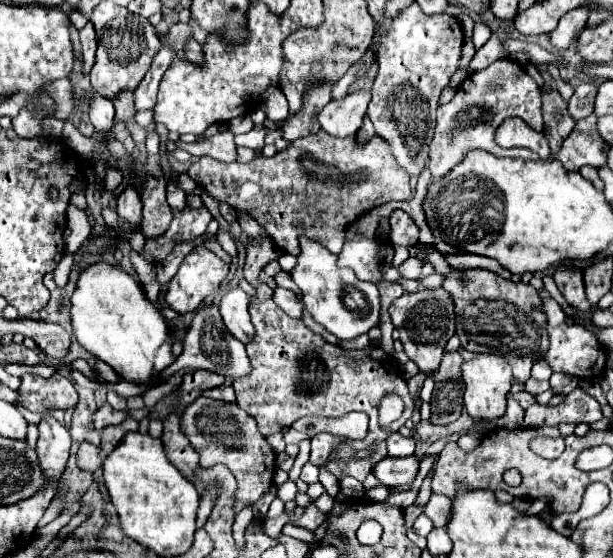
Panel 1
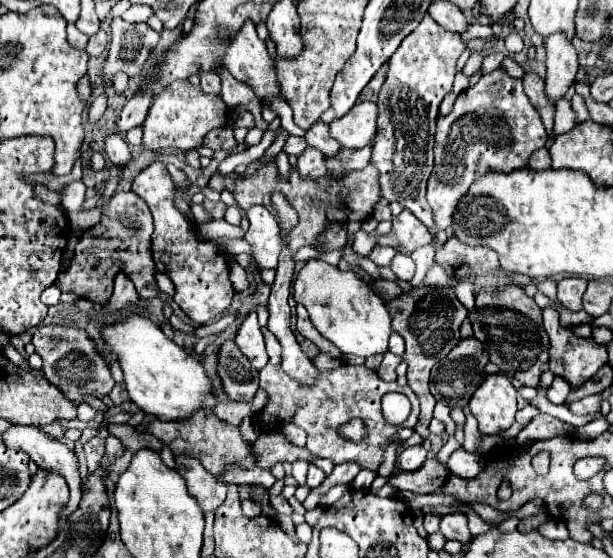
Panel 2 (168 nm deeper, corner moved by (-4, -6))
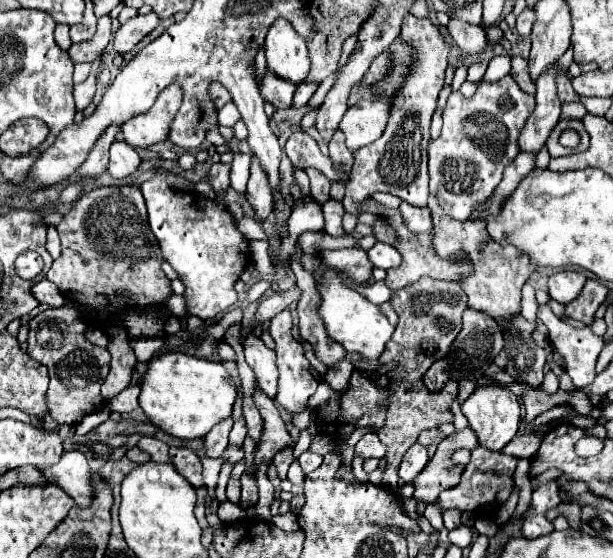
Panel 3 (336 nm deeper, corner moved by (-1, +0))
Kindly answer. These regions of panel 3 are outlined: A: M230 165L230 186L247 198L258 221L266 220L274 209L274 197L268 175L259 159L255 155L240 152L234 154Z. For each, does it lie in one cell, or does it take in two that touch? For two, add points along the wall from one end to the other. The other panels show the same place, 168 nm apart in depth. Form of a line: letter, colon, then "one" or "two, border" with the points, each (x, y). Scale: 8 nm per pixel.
A: two, border (252, 155), (249, 160), (249, 176), (244, 194)

